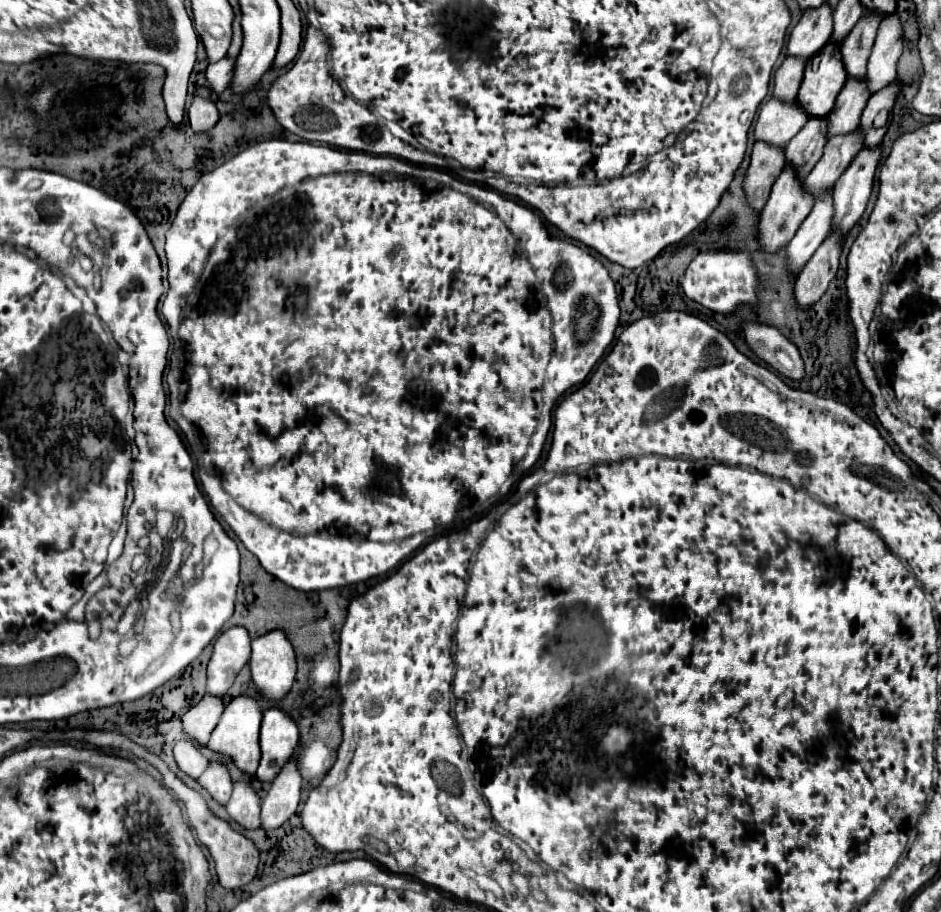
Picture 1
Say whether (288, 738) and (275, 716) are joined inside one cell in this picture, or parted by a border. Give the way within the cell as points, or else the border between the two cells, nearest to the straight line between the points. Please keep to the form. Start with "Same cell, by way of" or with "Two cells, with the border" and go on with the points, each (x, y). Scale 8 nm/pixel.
Same cell, by way of (282, 727)

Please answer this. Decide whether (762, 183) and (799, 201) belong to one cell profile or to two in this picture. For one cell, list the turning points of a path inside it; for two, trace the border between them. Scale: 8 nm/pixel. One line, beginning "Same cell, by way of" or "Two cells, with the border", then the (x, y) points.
Two cells, with the border (759, 214), (768, 202), (776, 179), (782, 173), (783, 168), (786, 167)

